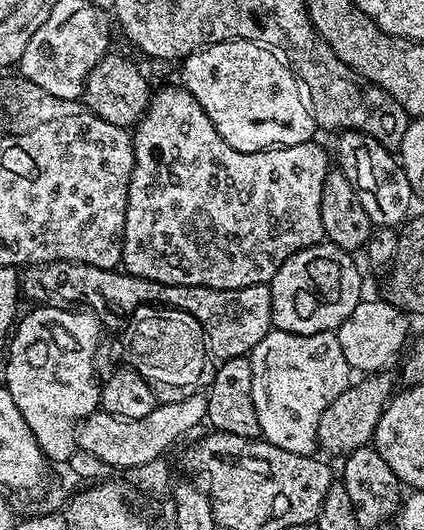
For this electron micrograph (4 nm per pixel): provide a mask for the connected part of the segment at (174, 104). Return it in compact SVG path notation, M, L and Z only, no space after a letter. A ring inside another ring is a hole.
M184 86L177 88L161 88L152 93L149 105L144 114L132 129L133 137L133 169L131 182L127 190L127 218L125 219L125 237L121 240L121 259L124 271L139 278L154 280L160 284L182 284L192 288L222 288L235 290L246 288L252 284L269 284L273 276L283 266L287 257L293 256L299 250L309 248L313 244L325 240L323 218L321 217L321 203L323 202L323 182L331 171L331 156L317 145L317 142L296 144L295 146L280 146L265 148L262 152L240 152L235 150L215 130L211 118L199 106L199 102Z

